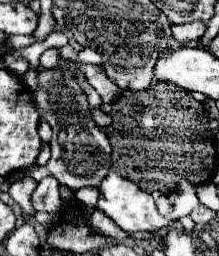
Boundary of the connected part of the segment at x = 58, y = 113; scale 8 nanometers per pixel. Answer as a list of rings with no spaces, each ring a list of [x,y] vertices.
[[[66,59],[68,67],[62,67],[58,65],[56,69],[42,69],[38,71],[36,79],[38,79],[38,89],[32,93],[32,101],[34,101],[34,107],[36,111],[40,113],[40,119],[46,121],[50,127],[52,127],[52,141],[50,141],[50,147],[52,147],[52,157],[50,161],[42,167],[42,175],[54,175],[58,179],[58,183],[62,185],[68,185],[70,189],[80,189],[80,187],[86,187],[86,185],[100,185],[102,179],[108,175],[110,167],[112,167],[112,159],[110,159],[110,153],[112,153],[112,147],[110,147],[110,141],[104,133],[102,127],[98,127],[92,119],[92,113],[90,113],[90,105],[88,105],[88,97],[86,93],[82,91],[74,71],[78,67],[78,63]]]

